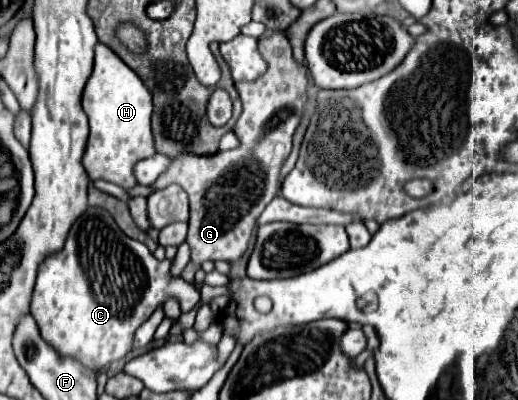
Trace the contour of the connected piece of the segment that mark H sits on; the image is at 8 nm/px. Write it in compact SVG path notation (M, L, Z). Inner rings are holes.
M97 43L95 63L91 79L83 89L83 111L89 117L89 139L87 151L83 153L83 167L91 181L105 179L123 189L137 185L133 177L133 165L139 159L151 157L155 153L151 135L151 93L107 45Z

